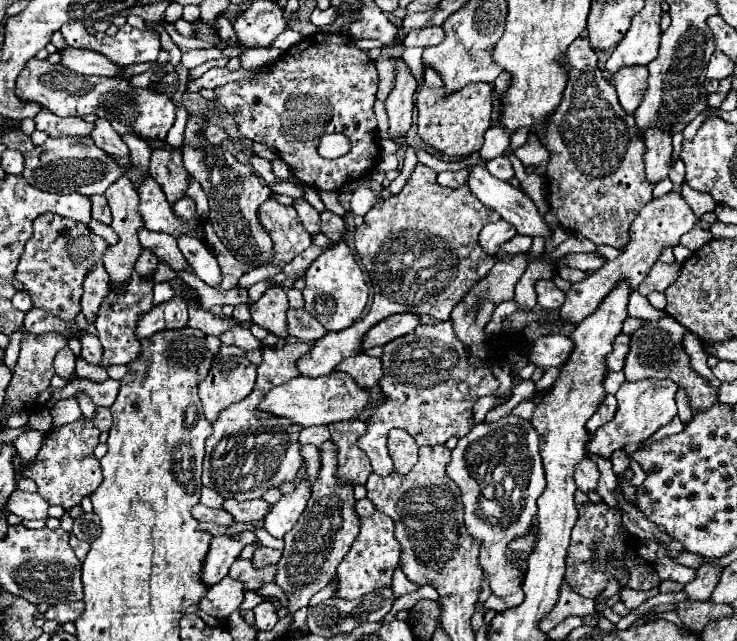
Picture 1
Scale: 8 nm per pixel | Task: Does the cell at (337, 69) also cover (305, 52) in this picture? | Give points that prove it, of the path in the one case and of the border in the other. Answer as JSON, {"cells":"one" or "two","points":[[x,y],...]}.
{"cells":"one","points":[[317,65]]}

